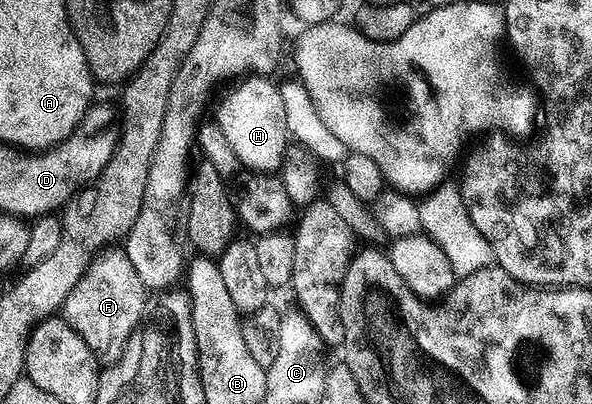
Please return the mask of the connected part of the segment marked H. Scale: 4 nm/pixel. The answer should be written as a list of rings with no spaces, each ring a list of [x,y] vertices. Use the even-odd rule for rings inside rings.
[[[264,75],[242,78],[228,88],[225,100],[217,107],[215,121],[227,137],[240,166],[245,171],[253,171],[249,173],[272,175],[280,172],[285,151],[291,145],[291,136],[285,129],[281,88],[273,81]]]

